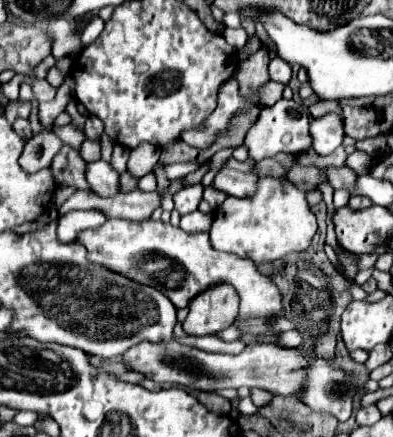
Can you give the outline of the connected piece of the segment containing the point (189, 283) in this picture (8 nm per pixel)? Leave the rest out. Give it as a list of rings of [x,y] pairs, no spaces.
[[[110,218],[100,228],[78,232],[76,240],[86,246],[90,262],[96,262],[110,272],[128,276],[130,280],[166,292],[166,296],[176,308],[188,306],[188,298],[194,298],[210,284],[226,282],[232,284],[240,296],[237,319],[250,316],[270,318],[282,312],[280,294],[274,282],[262,276],[252,260],[240,258],[232,252],[216,250],[210,244],[208,234],[186,234],[182,228],[164,222],[154,222],[152,218],[142,222]]]

